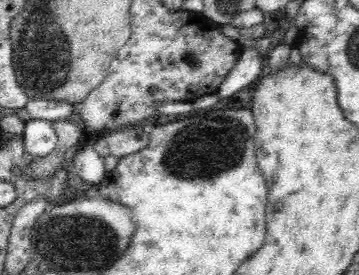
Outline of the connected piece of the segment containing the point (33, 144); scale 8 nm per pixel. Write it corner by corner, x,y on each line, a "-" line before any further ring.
40,119
25,121
23,144
31,156
45,157
52,152
56,143
57,132
53,121

